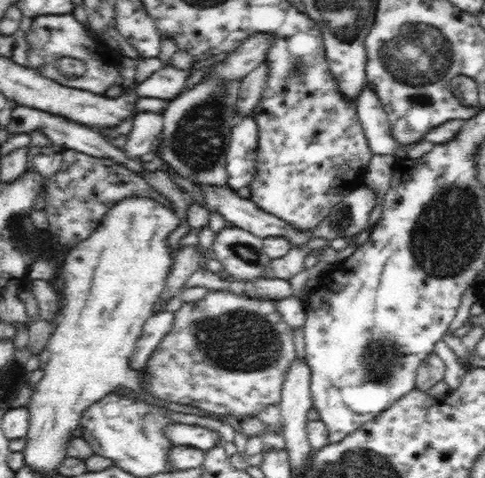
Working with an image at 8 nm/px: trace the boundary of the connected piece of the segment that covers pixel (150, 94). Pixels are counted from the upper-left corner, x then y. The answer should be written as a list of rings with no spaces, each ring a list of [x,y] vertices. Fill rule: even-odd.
[[[171,64],[164,65],[135,88],[136,94],[142,98],[161,98],[170,101],[186,84],[191,75],[191,68],[192,66],[180,70]]]

